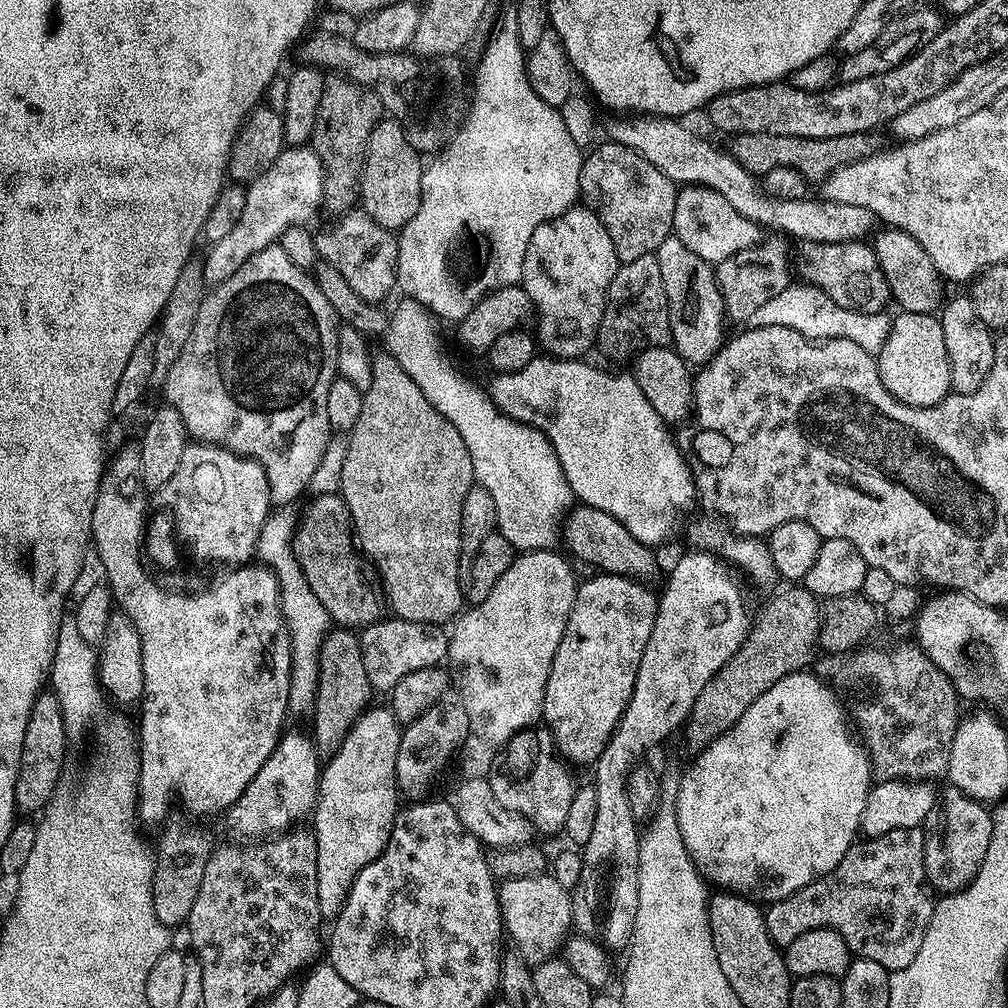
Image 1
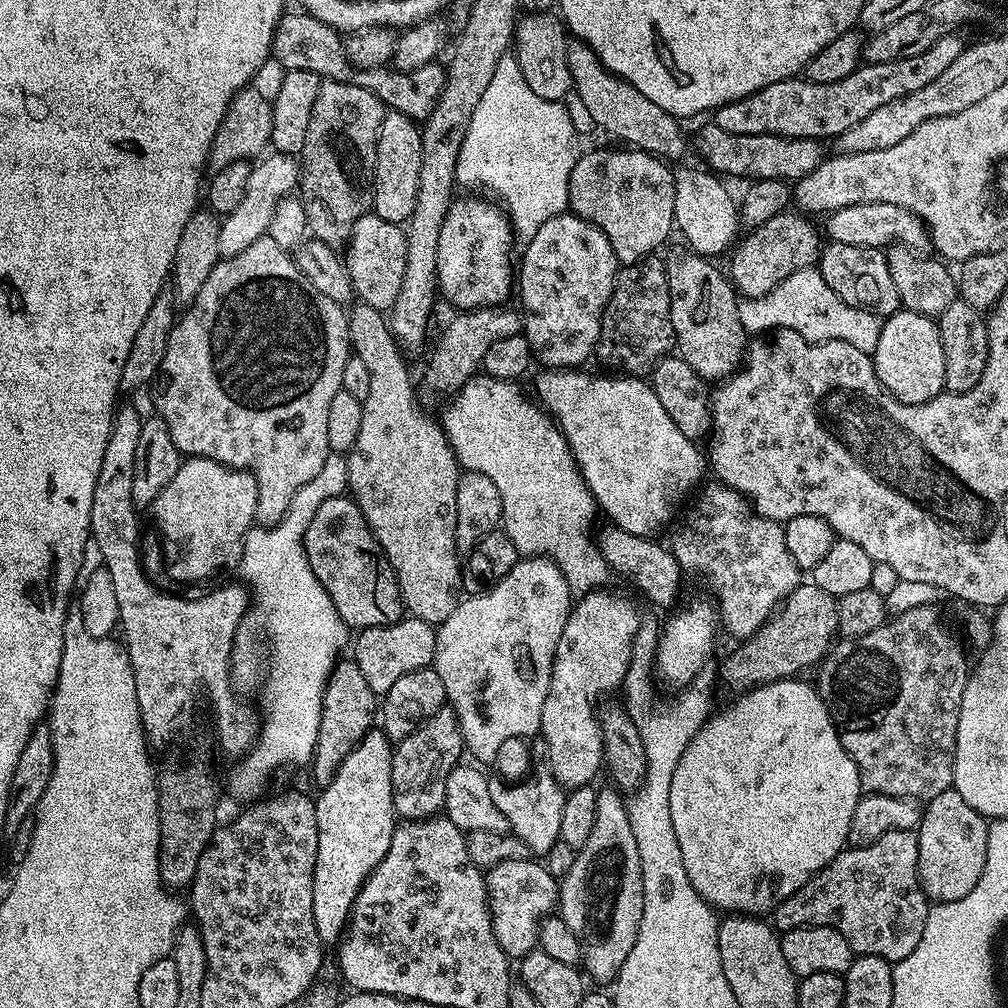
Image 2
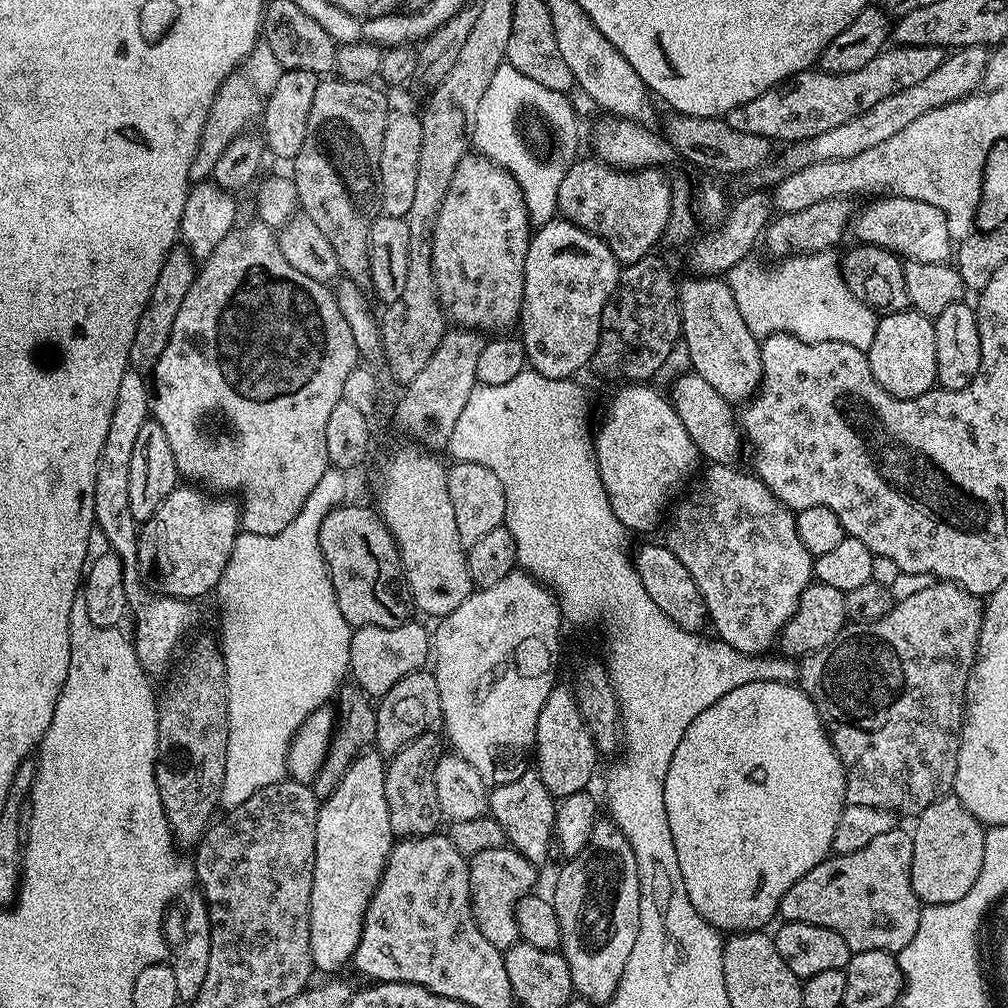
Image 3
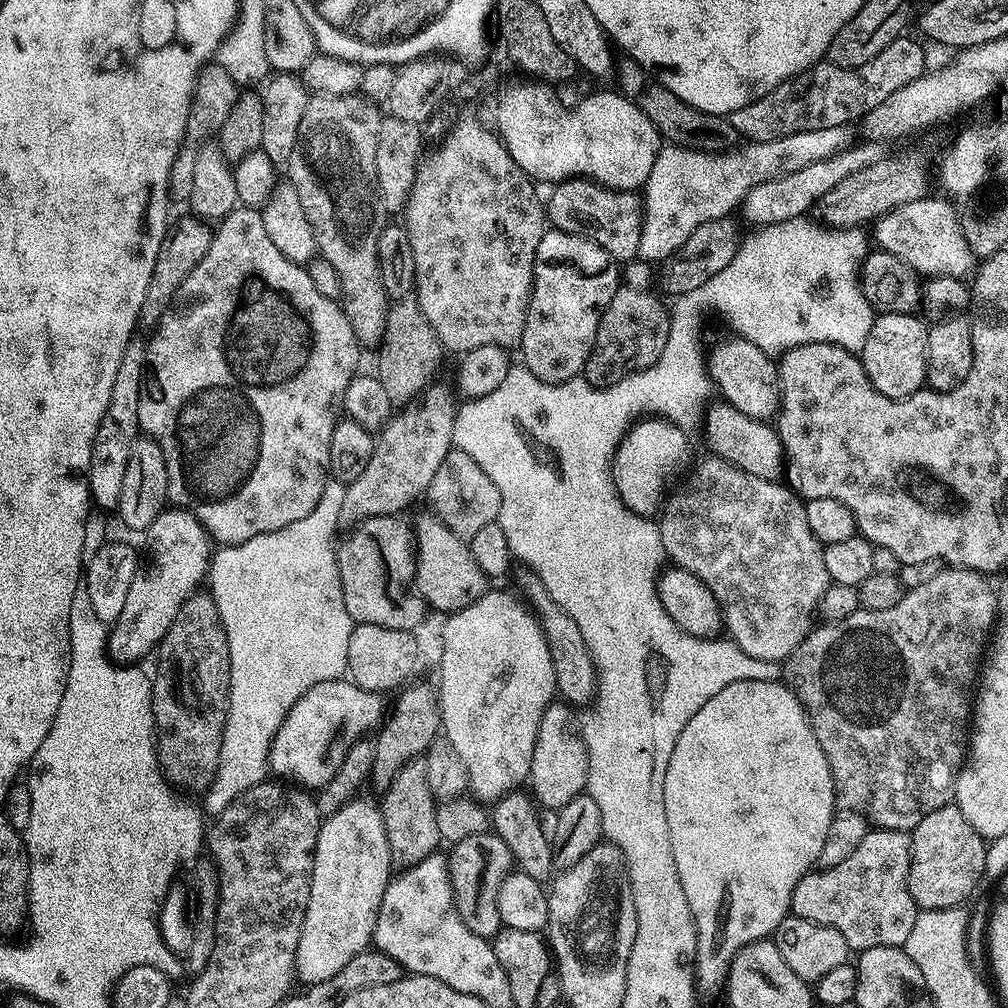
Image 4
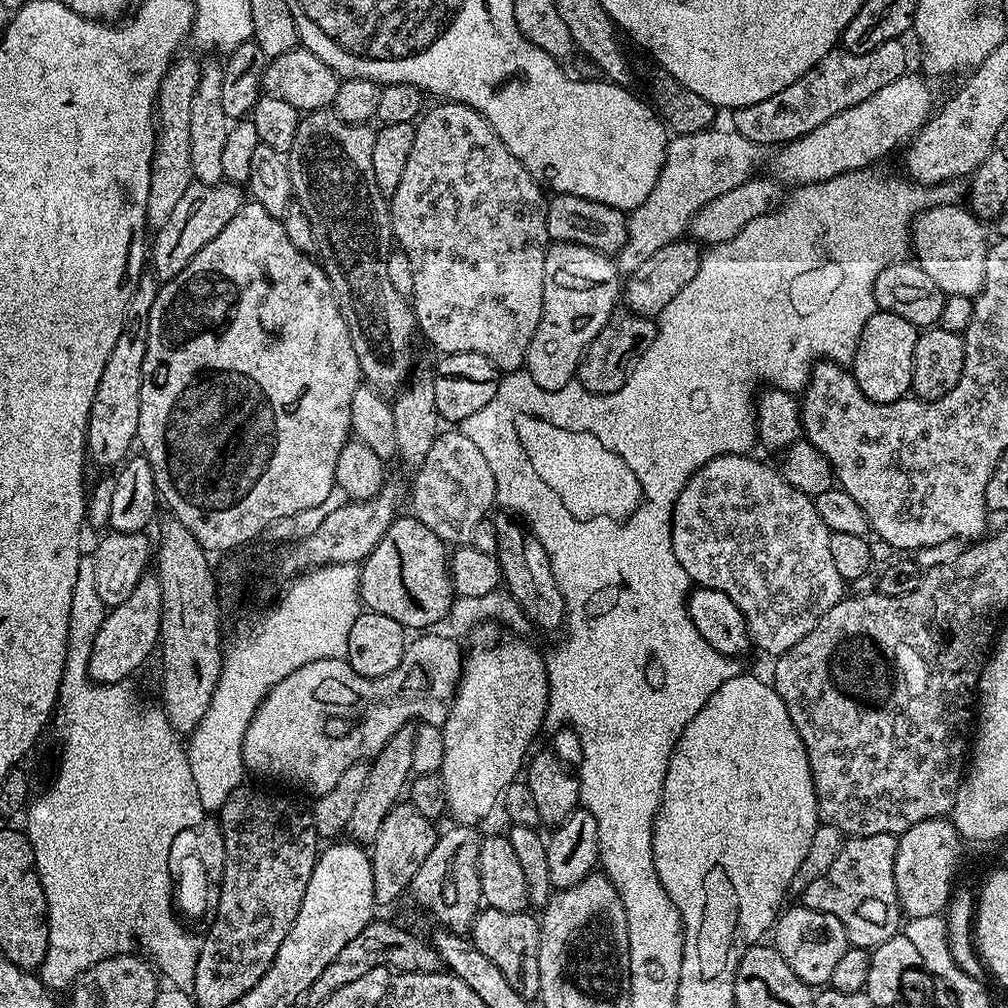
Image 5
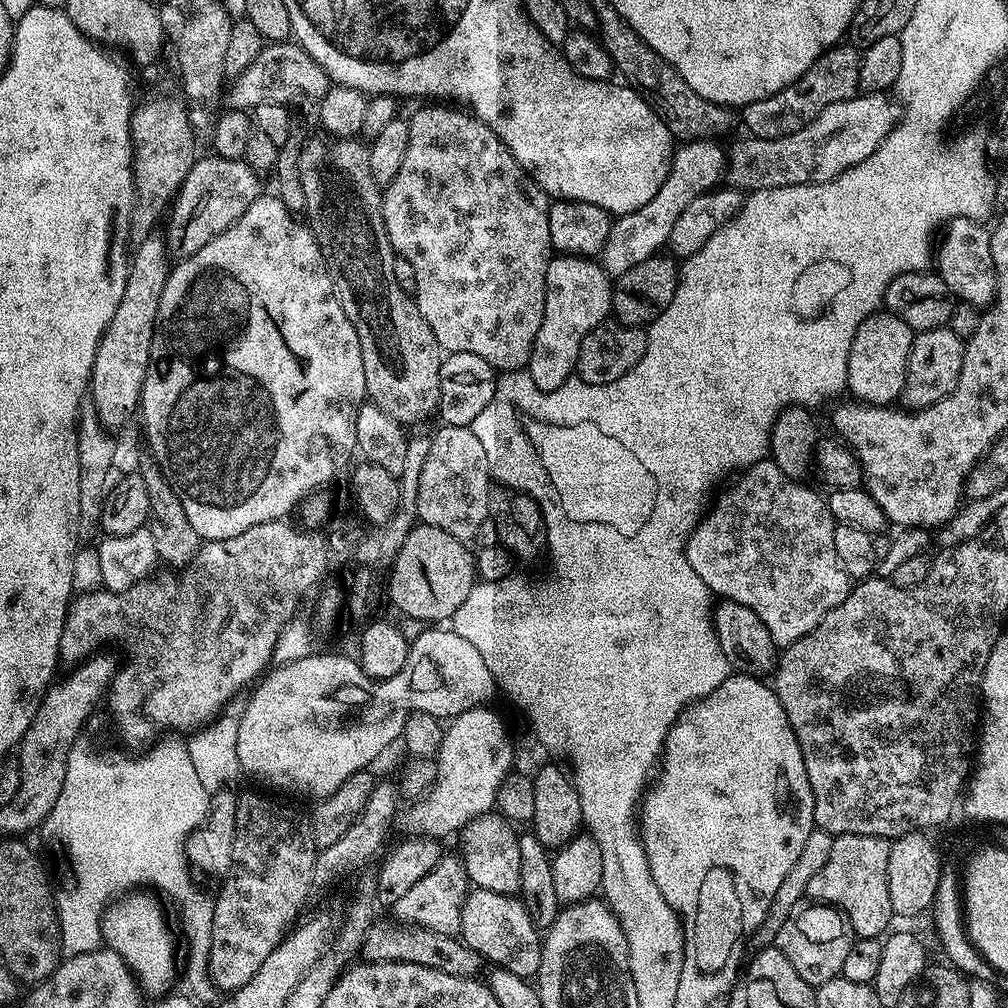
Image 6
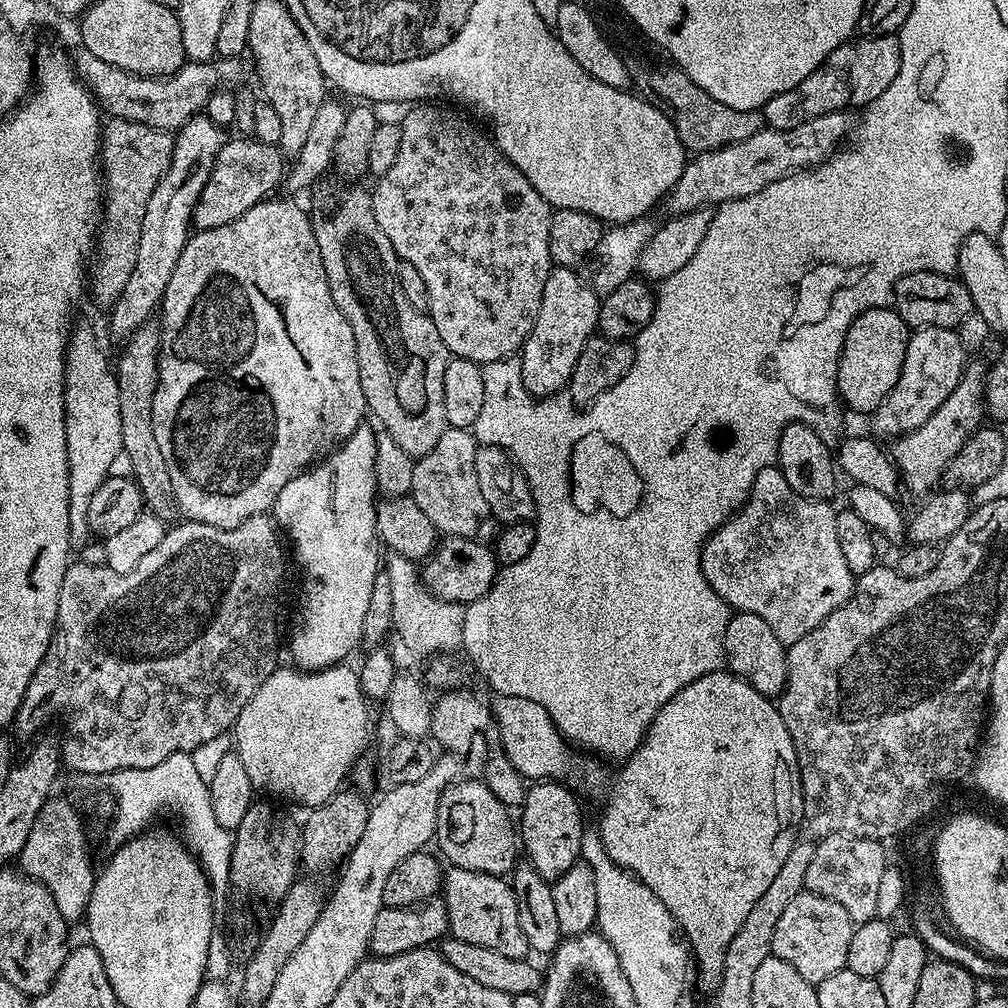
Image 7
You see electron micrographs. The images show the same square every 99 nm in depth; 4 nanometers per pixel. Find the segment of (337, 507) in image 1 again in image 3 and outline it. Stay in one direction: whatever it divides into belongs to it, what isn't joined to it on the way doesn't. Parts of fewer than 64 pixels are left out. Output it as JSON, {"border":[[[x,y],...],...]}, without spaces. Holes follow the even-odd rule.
{"border":[[[345,503],[330,514],[326,514],[326,522],[322,522],[320,527],[320,549],[328,567],[330,582],[334,586],[338,610],[342,610],[342,618],[346,618],[346,622],[352,625],[353,629],[362,626],[393,628],[399,624],[409,623],[410,600],[406,595],[404,567],[400,564],[400,552],[396,549],[396,540],[380,519],[379,512],[371,507],[359,508],[352,503]]]}

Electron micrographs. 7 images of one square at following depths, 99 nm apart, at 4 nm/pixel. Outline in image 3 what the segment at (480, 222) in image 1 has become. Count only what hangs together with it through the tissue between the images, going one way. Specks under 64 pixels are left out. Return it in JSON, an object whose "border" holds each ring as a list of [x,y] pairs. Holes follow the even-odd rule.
{"border":[[[503,62],[494,71],[490,84],[478,105],[477,121],[474,122],[471,143],[475,151],[487,160],[492,160],[518,182],[522,190],[522,198],[526,202],[529,221],[539,226],[550,222],[557,215],[558,186],[562,186],[562,178],[566,167],[565,161],[539,160],[528,149],[524,136],[520,133],[520,115],[524,107],[537,108],[548,119],[552,127],[552,136],[556,144],[564,152],[572,152],[580,140],[581,117],[577,115],[569,97],[563,92],[546,90],[546,86],[538,86],[531,78],[526,78],[522,70],[514,70],[514,66]]]}

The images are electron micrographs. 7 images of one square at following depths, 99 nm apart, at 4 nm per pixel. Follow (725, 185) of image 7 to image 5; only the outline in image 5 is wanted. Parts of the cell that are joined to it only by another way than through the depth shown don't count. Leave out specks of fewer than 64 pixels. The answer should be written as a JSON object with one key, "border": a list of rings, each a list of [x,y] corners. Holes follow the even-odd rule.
{"border":[[[905,74],[890,82],[890,86],[882,86],[882,90],[878,90],[878,94],[870,94],[866,102],[858,102],[858,106],[850,106],[850,110],[834,114],[834,118],[830,118],[830,122],[822,122],[818,130],[810,130],[810,134],[783,145],[777,151],[780,153],[776,156],[775,179],[791,186],[820,184],[847,172],[867,169],[887,152],[911,141],[934,111],[932,92],[923,80],[925,77],[912,75]]]}

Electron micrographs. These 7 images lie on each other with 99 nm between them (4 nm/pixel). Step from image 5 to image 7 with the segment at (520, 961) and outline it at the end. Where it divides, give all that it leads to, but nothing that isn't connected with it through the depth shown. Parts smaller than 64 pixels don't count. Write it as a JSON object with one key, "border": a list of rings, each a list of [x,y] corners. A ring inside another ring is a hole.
{"border":[[[449,867],[442,876],[442,899],[448,915],[448,930],[455,939],[462,942],[474,942],[474,946],[486,946],[504,954],[506,958],[525,959],[530,949],[522,926],[518,926],[518,905],[514,902],[514,890],[504,876],[491,876],[474,870],[462,870]]]}

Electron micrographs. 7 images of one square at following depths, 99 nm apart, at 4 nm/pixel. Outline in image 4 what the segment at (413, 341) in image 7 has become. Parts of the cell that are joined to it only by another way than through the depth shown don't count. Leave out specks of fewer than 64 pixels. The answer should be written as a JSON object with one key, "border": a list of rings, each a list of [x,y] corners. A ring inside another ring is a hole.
{"border":[[[313,95],[306,106],[306,114],[302,114],[302,122],[298,125],[298,142],[294,142],[294,154],[290,154],[286,165],[287,179],[294,190],[298,190],[298,202],[302,202],[302,210],[306,210],[306,218],[312,227],[319,255],[324,256],[337,272],[340,283],[339,299],[346,318],[357,341],[364,346],[376,346],[383,341],[390,307],[390,297],[384,289],[378,262],[378,242],[390,220],[389,213],[385,212],[380,201],[374,166],[381,119],[381,109],[365,100],[363,95]]]}

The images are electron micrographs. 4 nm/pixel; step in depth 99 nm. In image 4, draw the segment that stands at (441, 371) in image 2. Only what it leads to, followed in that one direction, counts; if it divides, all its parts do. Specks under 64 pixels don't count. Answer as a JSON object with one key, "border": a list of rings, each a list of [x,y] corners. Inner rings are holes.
{"border":[[[439,386],[430,388],[419,403],[397,411],[380,429],[375,437],[376,449],[366,470],[362,470],[362,474],[358,474],[358,478],[346,487],[341,525],[357,526],[375,516],[403,513],[403,508],[410,507],[419,496],[421,499],[427,493],[442,458],[446,458],[446,454],[454,448],[452,435],[458,404],[452,401],[453,393],[449,392]]]}

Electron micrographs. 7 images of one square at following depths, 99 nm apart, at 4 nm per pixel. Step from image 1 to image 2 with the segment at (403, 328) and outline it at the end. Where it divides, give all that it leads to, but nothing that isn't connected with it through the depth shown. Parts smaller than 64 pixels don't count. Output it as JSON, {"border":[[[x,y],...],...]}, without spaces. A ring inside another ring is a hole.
{"border":[[[487,374],[473,376],[453,395],[456,397],[449,402],[442,415],[444,433],[456,451],[461,469],[486,474],[486,478],[498,486],[498,494],[502,498],[502,530],[510,542],[514,542],[521,557],[543,556],[554,561],[573,593],[583,594],[599,589],[603,585],[600,583],[604,580],[606,565],[593,539],[591,542],[584,529],[591,524],[592,515],[597,515],[596,499],[584,485],[576,469],[576,460],[555,420],[543,407],[524,400],[516,387],[515,383],[494,380]]]}

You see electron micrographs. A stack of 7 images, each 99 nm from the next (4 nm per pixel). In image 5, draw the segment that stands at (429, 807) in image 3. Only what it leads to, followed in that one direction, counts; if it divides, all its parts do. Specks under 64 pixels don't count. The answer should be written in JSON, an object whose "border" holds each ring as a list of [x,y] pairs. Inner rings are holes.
{"border":[[[411,802],[396,804],[390,814],[386,814],[386,822],[382,822],[382,830],[378,830],[376,839],[370,845],[372,869],[374,870],[374,898],[377,905],[392,904],[400,895],[407,893],[412,887],[414,874],[430,858],[430,850],[434,850],[434,842],[438,835],[437,825],[427,820]]]}

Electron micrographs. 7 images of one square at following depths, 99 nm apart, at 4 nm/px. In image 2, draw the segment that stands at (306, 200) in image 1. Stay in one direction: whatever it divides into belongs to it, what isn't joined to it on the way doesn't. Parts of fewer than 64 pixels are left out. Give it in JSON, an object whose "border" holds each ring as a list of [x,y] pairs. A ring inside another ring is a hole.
{"border":[[[268,154],[255,167],[248,173],[246,198],[242,198],[238,210],[234,210],[229,216],[220,220],[218,250],[221,257],[236,256],[242,250],[246,250],[246,246],[250,246],[258,237],[265,235],[271,225],[271,220],[277,216],[277,208],[281,201],[289,195],[287,192],[292,192],[295,188],[297,191],[302,180],[301,165],[291,156]]]}

